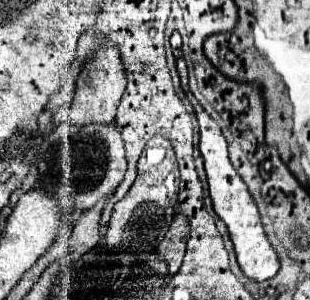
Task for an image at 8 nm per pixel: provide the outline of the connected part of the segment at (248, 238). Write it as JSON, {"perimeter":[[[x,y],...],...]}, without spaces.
{"perimeter":[[[238,176],[238,188],[236,190],[210,190],[210,198],[212,198],[214,212],[218,214],[218,218],[228,228],[228,234],[230,234],[230,240],[234,244],[234,252],[236,252],[236,258],[238,258],[238,264],[240,264],[240,270],[244,272],[244,276],[250,280],[256,280],[256,282],[270,280],[278,272],[280,262],[278,262],[274,248],[266,240],[256,204],[254,204],[246,184],[242,182],[242,178]]]}

